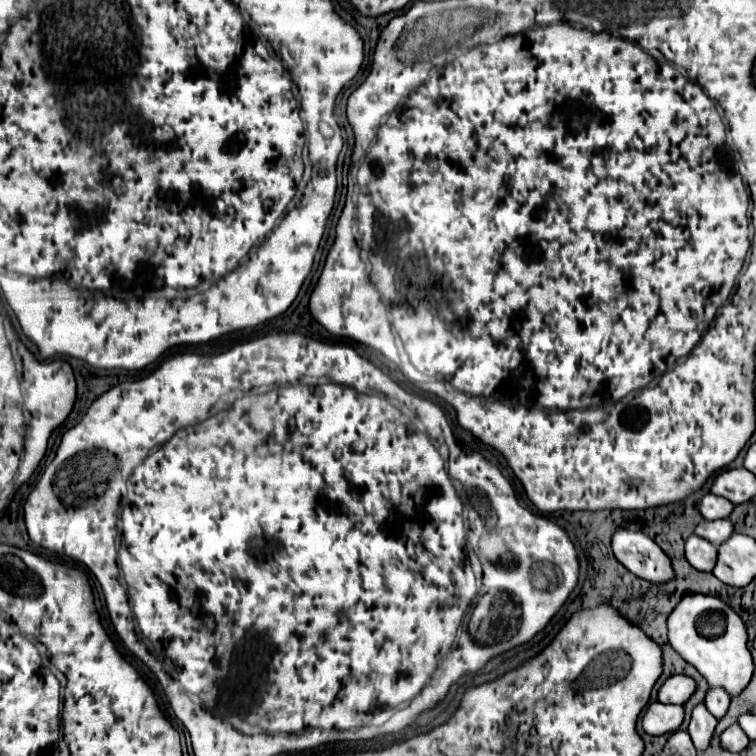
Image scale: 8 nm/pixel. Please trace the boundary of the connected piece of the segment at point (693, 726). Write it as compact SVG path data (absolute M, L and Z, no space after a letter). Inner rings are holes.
M704 704L694 706L688 732L690 732L692 742L698 750L704 750L710 744L710 738L712 738L712 732L714 732L716 724L718 724L718 720L708 712L708 708Z

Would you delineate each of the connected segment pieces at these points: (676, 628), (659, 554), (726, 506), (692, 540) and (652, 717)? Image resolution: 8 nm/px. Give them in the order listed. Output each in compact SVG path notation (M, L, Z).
M688 594L676 604L668 620L668 642L670 646L692 664L710 686L722 686L730 696L746 688L752 678L754 664L746 646L746 626L742 618L722 600L706 594Z
M616 530L612 536L612 552L620 564L644 580L664 582L672 578L668 556L642 532Z
M706 494L700 502L700 514L706 518L706 520L716 520L716 518L728 518L734 504L722 496L716 496L716 494Z
M692 534L686 540L686 560L690 562L692 568L710 572L716 564L716 548L708 540Z
M652 702L642 716L642 728L650 736L660 736L666 732L674 732L682 724L682 720L684 720L682 706Z

